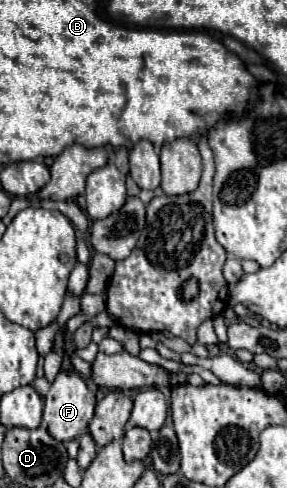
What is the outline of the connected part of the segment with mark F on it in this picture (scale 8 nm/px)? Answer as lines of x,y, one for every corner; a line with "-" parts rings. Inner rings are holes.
59,372
51,384
49,394
45,396
43,422
47,424
47,430
55,440
67,442
79,436
87,428
89,420
93,418
93,408
95,408
95,398
89,392
85,380
77,372

